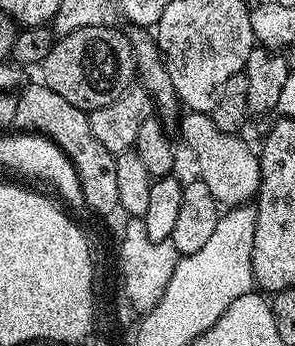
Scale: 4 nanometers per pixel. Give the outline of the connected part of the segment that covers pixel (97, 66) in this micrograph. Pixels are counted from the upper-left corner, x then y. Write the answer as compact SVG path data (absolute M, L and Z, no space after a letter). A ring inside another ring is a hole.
M113 25L96 28L80 28L70 34L61 35L55 41L52 52L40 64L41 81L52 92L64 96L68 104L87 112L112 104L112 100L129 90L136 78L134 50L125 33L113 30Z

